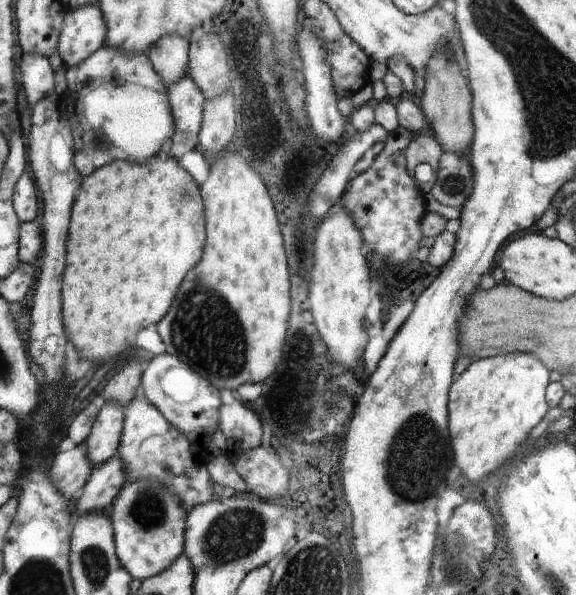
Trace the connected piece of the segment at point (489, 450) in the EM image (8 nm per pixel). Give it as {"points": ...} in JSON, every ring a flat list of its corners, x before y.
{"points":[[509,353,502,356,496,357,485,357,482,359,474,360,466,371,463,374,458,375,456,378,455,384,452,385,451,393,449,396,449,402,452,402,452,414,449,412,449,418,452,416,452,448,456,448,456,466,458,466,458,470,456,473,462,474,466,477,469,483,477,485,480,482,484,482,484,478,490,474,490,472,496,474,496,470,506,462,506,460,510,461,516,454,518,454,518,448,526,442,526,438,528,438,528,434,530,434,530,430,544,418,544,414,546,414,546,410,548,410,548,406,546,406,546,398,544,398,544,392,546,392,546,386,550,383,550,370,548,370,547,366,543,364,542,361,539,360,534,354,531,353]]}

